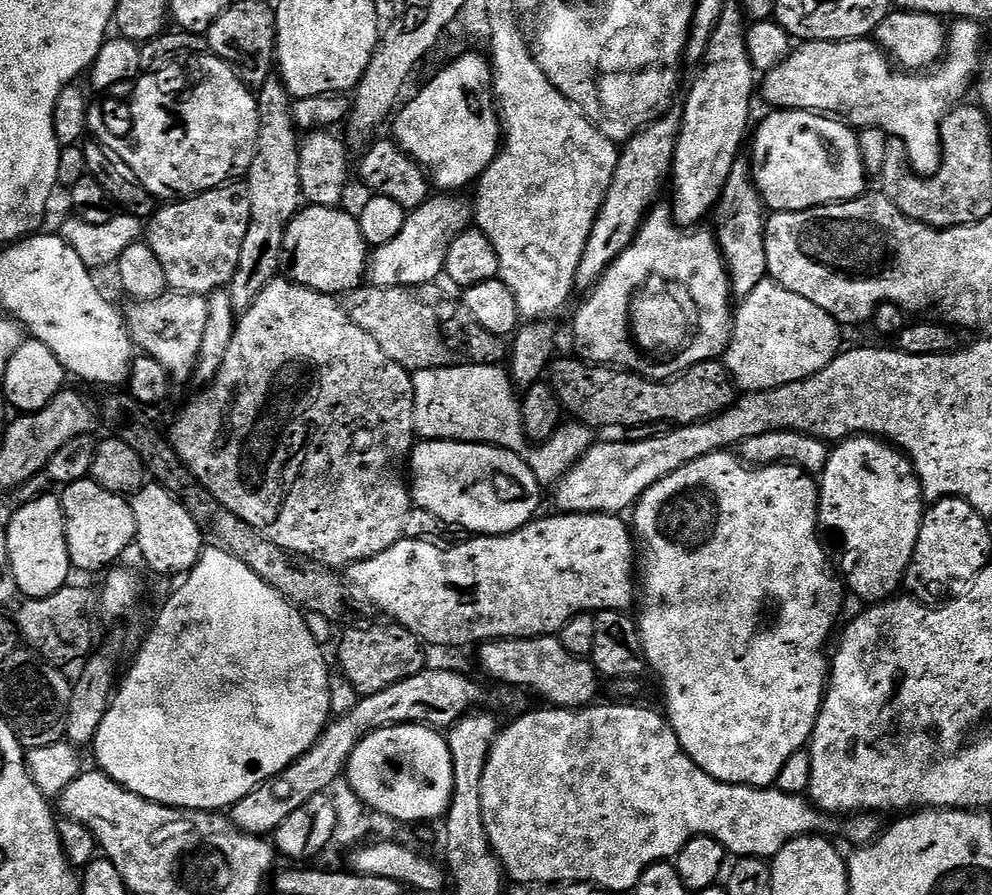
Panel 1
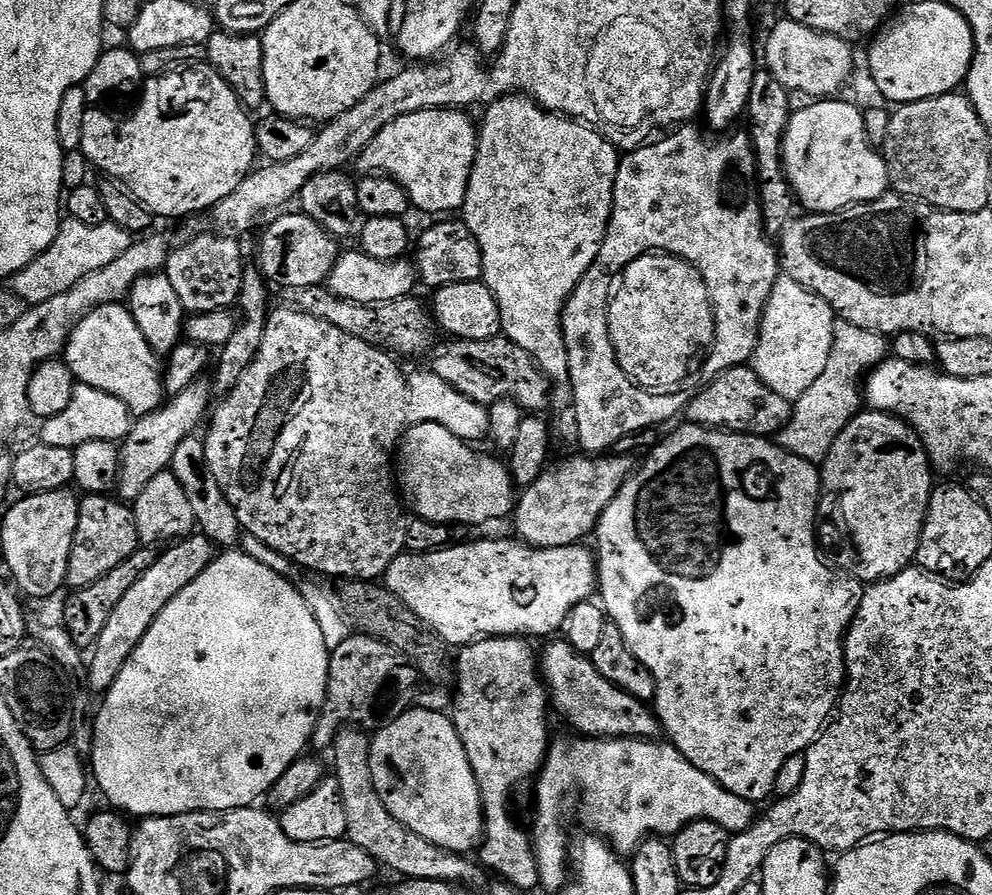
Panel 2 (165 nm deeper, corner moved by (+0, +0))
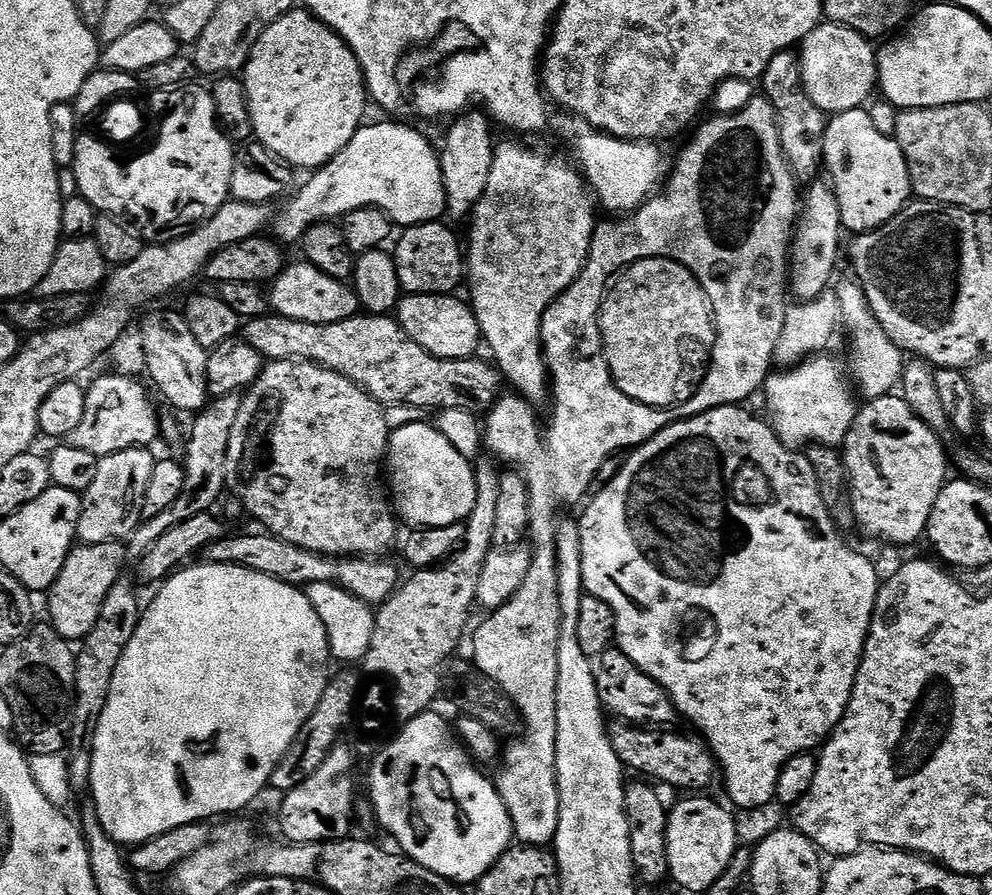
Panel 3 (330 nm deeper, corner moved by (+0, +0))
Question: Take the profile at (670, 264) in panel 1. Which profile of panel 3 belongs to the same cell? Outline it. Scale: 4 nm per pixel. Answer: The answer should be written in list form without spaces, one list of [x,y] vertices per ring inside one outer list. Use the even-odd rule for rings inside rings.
[[[763,94],[753,95],[751,102],[742,106],[742,110],[731,114],[713,115],[713,120],[708,120],[692,136],[692,141],[680,152],[680,157],[676,160],[676,165],[671,165],[662,187],[655,194],[648,197],[635,212],[625,215],[623,218],[608,218],[608,221],[597,223],[596,232],[592,236],[592,245],[588,251],[588,261],[584,268],[578,274],[576,281],[571,284],[555,302],[548,307],[546,314],[542,318],[542,330],[540,331],[540,343],[544,353],[544,362],[548,365],[548,374],[550,377],[550,400],[552,404],[552,429],[545,438],[540,433],[540,428],[536,425],[536,420],[532,416],[520,416],[520,404],[522,400],[519,395],[508,394],[501,395],[500,399],[487,409],[485,419],[482,424],[482,444],[485,449],[501,465],[515,470],[523,476],[528,487],[528,527],[530,529],[530,544],[532,547],[532,561],[530,570],[526,570],[526,582],[518,591],[507,600],[504,605],[495,609],[480,625],[476,628],[476,633],[472,636],[472,656],[476,659],[475,671],[479,675],[485,676],[487,680],[492,680],[500,688],[504,695],[512,700],[512,706],[520,714],[523,724],[522,733],[524,740],[516,740],[512,745],[505,747],[502,752],[502,761],[504,760],[504,769],[497,776],[494,776],[494,783],[506,810],[512,819],[512,830],[515,839],[521,845],[529,844],[535,848],[543,848],[551,845],[556,838],[558,830],[558,818],[560,817],[560,795],[558,794],[558,782],[556,781],[556,735],[558,734],[558,714],[556,713],[556,691],[558,690],[558,630],[560,629],[560,607],[558,606],[558,566],[556,565],[556,526],[560,511],[567,504],[576,504],[580,499],[583,501],[589,495],[594,474],[606,462],[606,458],[623,453],[625,450],[635,450],[649,440],[651,436],[657,436],[663,428],[669,424],[675,424],[677,420],[687,420],[689,416],[696,416],[700,412],[709,412],[712,408],[721,408],[727,404],[743,405],[744,400],[748,400],[752,395],[759,393],[763,389],[764,381],[768,379],[774,368],[776,359],[776,347],[779,339],[782,338],[783,327],[786,326],[788,307],[790,305],[790,245],[794,235],[794,225],[798,220],[798,198],[796,202],[796,191],[798,185],[794,173],[784,157],[782,142],[778,138],[778,122],[776,121],[776,111],[774,106],[764,97]],[[646,258],[666,258],[686,266],[698,278],[698,282],[706,290],[710,302],[714,306],[714,318],[716,319],[716,338],[717,342],[712,351],[712,362],[708,365],[708,373],[700,384],[700,391],[695,392],[688,399],[686,404],[679,408],[651,408],[642,402],[634,402],[613,382],[612,375],[608,369],[608,363],[604,360],[604,353],[600,343],[600,307],[604,304],[604,297],[613,283],[614,278],[619,277],[625,268],[631,264],[637,264],[639,260]]]

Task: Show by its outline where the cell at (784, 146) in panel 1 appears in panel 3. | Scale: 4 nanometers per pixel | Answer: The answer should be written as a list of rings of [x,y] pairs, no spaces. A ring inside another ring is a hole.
[[[864,108],[837,112],[829,119],[822,168],[832,179],[831,195],[834,208],[840,212],[841,225],[852,234],[880,228],[900,213],[913,195],[909,168],[898,142],[879,132]]]

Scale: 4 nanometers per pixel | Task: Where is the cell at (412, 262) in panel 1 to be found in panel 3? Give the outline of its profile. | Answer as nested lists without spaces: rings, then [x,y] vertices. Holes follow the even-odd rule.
[[[289,263],[284,271],[271,281],[270,308],[275,315],[294,318],[298,322],[329,324],[342,322],[361,311],[355,288],[343,280],[330,278],[330,274],[322,274],[322,270],[318,270],[310,263],[299,263]]]

